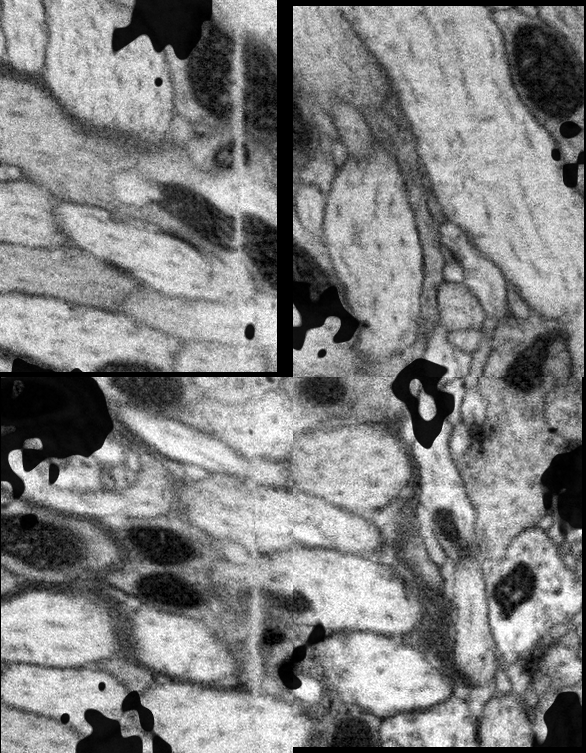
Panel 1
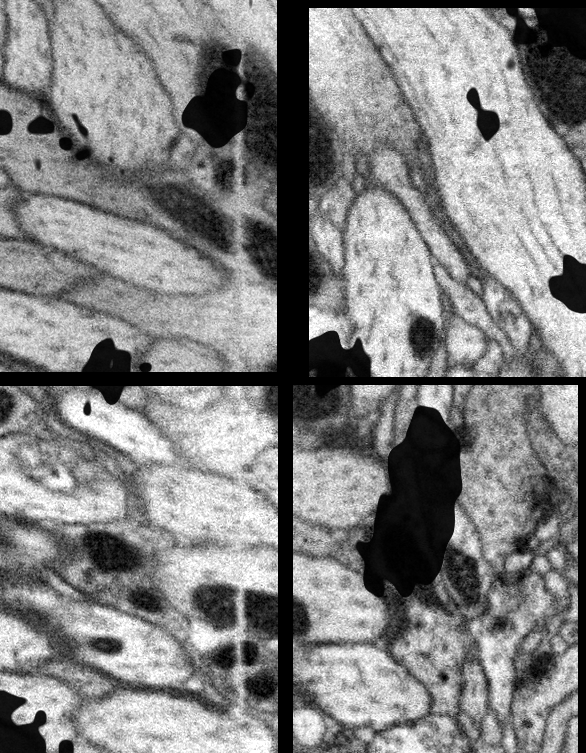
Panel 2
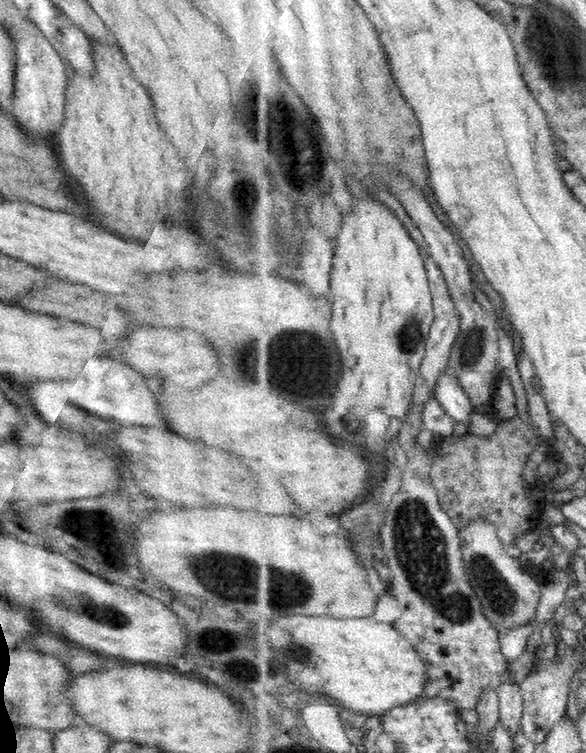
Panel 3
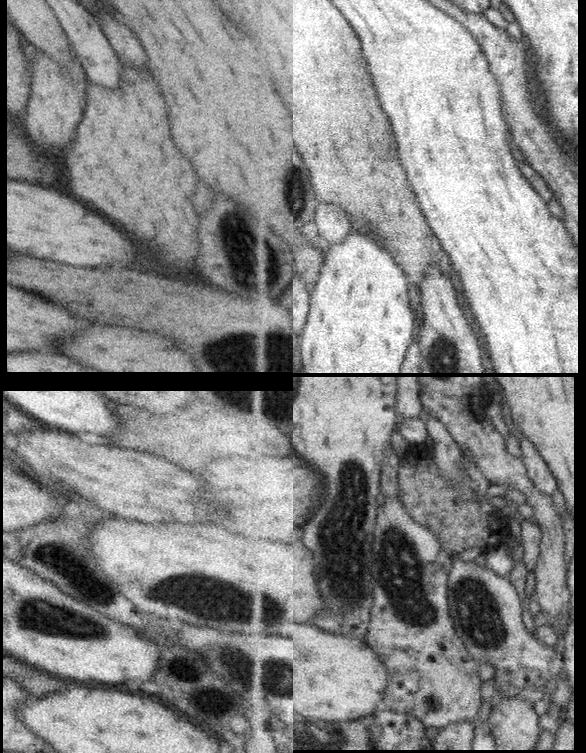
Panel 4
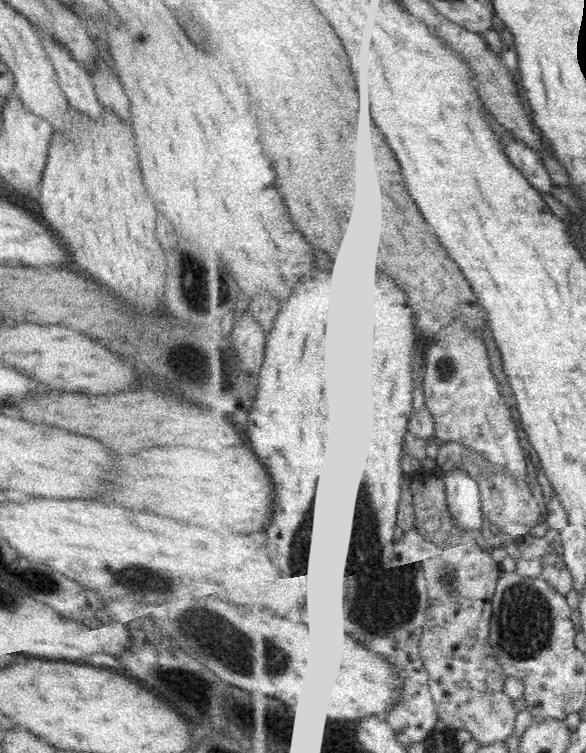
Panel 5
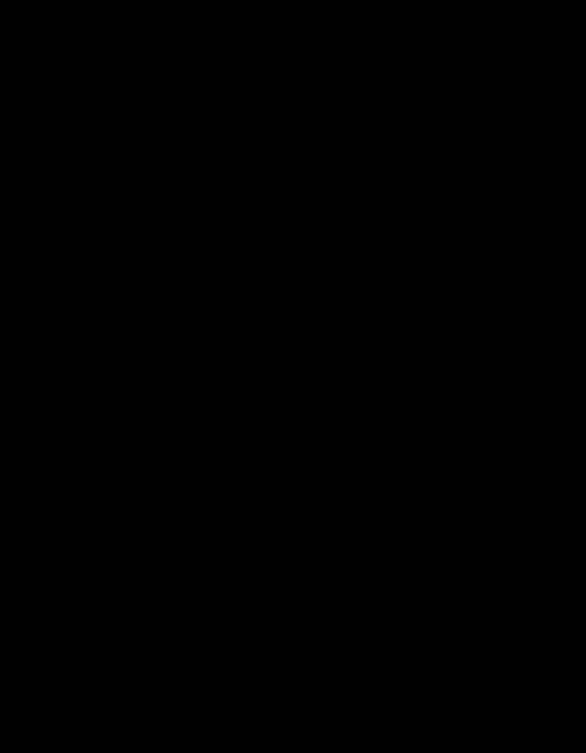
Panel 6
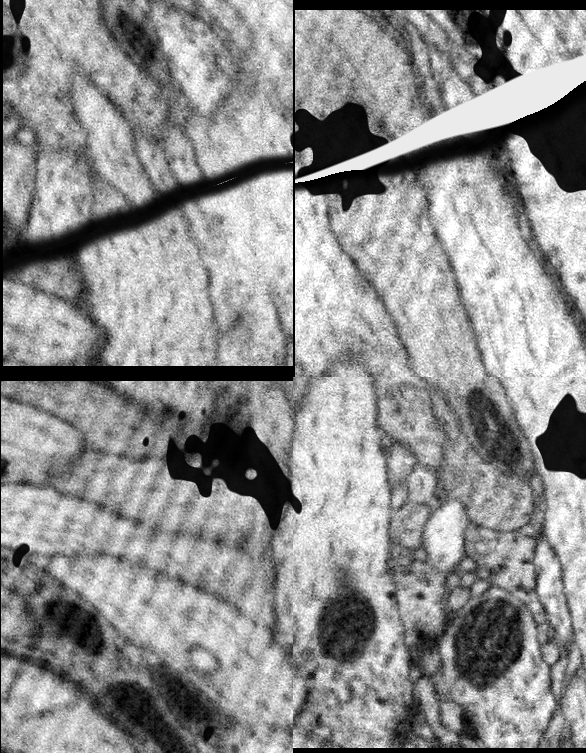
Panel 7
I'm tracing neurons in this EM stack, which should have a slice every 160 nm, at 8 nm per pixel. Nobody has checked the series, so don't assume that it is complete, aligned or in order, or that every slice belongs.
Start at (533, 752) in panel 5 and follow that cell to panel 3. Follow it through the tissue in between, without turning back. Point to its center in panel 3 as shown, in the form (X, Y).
(547, 691)

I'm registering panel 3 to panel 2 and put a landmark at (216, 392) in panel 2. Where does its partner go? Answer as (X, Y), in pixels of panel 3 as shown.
(239, 370)

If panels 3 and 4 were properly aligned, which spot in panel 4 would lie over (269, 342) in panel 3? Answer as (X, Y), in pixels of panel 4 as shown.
(267, 350)

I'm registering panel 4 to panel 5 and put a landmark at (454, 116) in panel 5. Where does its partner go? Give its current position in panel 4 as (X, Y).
(449, 106)

